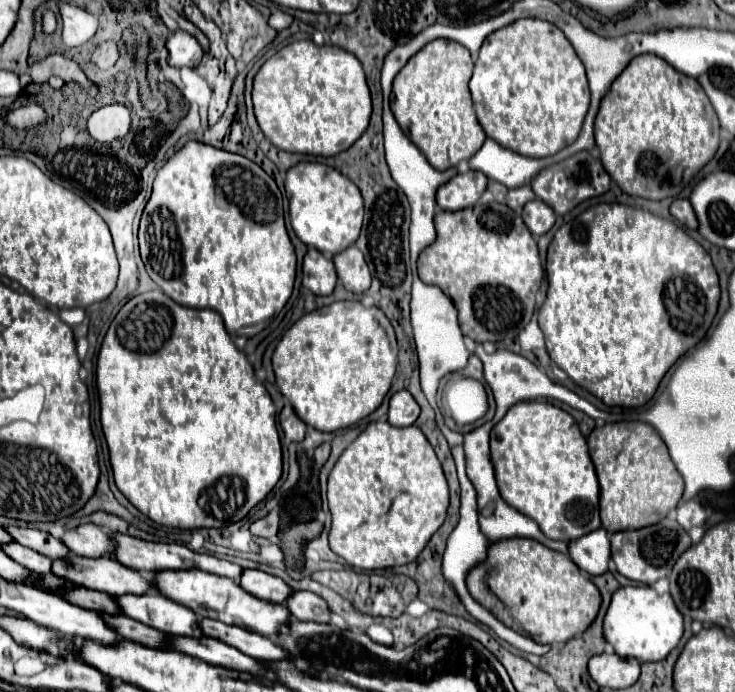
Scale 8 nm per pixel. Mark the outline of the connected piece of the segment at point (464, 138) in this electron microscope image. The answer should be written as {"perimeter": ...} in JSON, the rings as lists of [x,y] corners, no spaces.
{"perimeter":[[[433,40],[403,66],[393,82],[391,110],[395,120],[437,170],[455,168],[461,160],[469,160],[485,142],[471,102],[471,72],[473,60],[465,46],[453,40]]]}

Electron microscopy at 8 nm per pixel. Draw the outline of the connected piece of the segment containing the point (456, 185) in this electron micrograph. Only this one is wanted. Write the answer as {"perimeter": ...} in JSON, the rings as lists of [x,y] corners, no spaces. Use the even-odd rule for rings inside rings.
{"perimeter":[[[469,170],[465,174],[457,174],[437,190],[437,204],[449,212],[463,210],[473,206],[485,190],[487,190],[487,176]]]}

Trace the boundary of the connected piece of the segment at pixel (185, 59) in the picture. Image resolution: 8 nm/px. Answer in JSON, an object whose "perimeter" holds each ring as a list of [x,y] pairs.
{"perimeter":[[[177,30],[169,36],[167,50],[169,50],[169,64],[177,66],[177,68],[179,66],[197,66],[203,56],[203,50],[197,44],[197,40],[183,30]]]}

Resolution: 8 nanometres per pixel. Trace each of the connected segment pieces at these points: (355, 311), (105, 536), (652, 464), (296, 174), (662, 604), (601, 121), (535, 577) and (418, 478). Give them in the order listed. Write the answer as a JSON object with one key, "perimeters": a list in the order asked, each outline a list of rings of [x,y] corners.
{"perimeters":[[[[333,302],[299,318],[277,344],[273,352],[277,384],[307,426],[313,426],[321,432],[335,432],[359,422],[361,418],[367,418],[381,406],[397,370],[397,354],[393,352],[389,338],[377,318],[379,310],[365,308],[361,302]]],[[[81,524],[73,530],[67,530],[63,536],[65,546],[77,556],[85,558],[101,558],[101,556],[113,556],[115,544],[113,534],[105,532],[97,524]]],[[[619,422],[595,428],[589,436],[589,454],[601,486],[601,522],[609,534],[661,522],[683,496],[683,478],[677,472],[665,442],[645,422]]],[[[301,162],[289,168],[285,190],[291,226],[303,244],[329,252],[327,256],[335,256],[359,238],[363,226],[363,198],[359,188],[339,174],[339,170],[319,162]]],[[[625,586],[613,594],[611,606],[605,614],[603,630],[605,630],[607,642],[615,648],[619,656],[637,658],[639,662],[659,662],[661,658],[667,658],[669,652],[679,644],[683,636],[683,616],[675,608],[671,594],[657,594],[651,586]]],[[[653,54],[635,56],[603,98],[595,120],[595,142],[609,176],[629,196],[647,200],[675,198],[719,148],[717,114],[695,78],[689,78]]],[[[513,538],[493,542],[485,561],[493,564],[493,572],[487,578],[489,588],[505,602],[511,616],[533,640],[541,644],[567,642],[577,634],[583,634],[597,618],[601,592],[581,574],[568,555],[549,550],[535,540]]],[[[371,422],[339,456],[337,464],[329,474],[327,486],[329,510],[333,516],[329,546],[335,554],[345,558],[345,562],[359,570],[385,570],[393,566],[403,566],[413,562],[431,536],[441,528],[447,506],[449,488],[443,468],[417,426],[393,428],[389,422]]]]}

